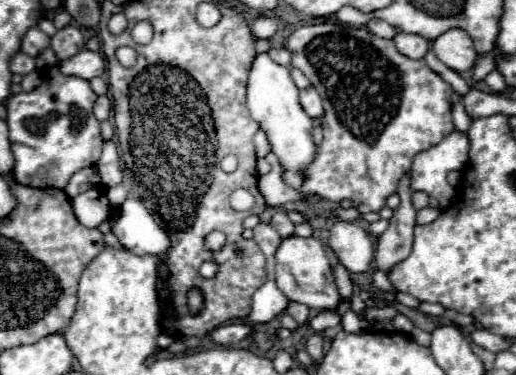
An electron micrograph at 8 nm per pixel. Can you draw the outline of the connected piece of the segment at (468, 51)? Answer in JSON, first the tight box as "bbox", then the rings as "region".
{"bbox":[433,28,479,72],"region":[[[453,28],[443,32],[433,40],[433,52],[437,58],[455,72],[467,72],[475,66],[479,54],[473,48],[473,42],[465,30]]]}

